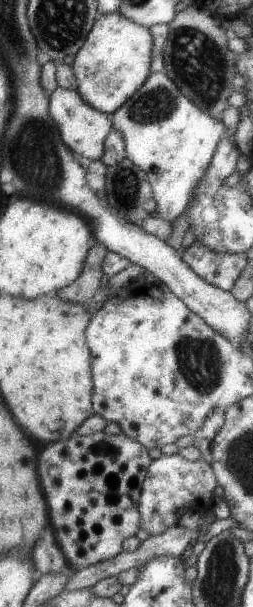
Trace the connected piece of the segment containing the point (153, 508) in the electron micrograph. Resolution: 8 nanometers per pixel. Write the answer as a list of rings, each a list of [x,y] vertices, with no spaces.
[[[176,453],[152,460],[139,496],[139,528],[151,535],[159,535],[178,525],[186,512],[208,513],[214,506],[216,486],[217,478],[213,468],[203,458],[192,462]]]

